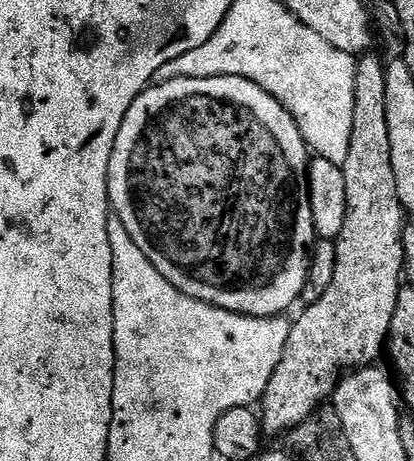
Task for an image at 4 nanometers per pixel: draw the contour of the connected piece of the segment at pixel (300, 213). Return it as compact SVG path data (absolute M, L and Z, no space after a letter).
M215 75L208 79L163 80L162 85L158 84L151 84L150 88L141 93L136 103L128 107L124 123L120 123L108 167L108 191L113 216L118 217L124 227L128 227L132 243L136 243L136 247L148 255L152 267L156 267L156 271L160 271L160 275L164 275L172 287L184 291L184 295L192 295L192 299L200 299L233 313L242 313L246 317L276 317L285 314L285 309L292 308L294 300L296 303L302 296L312 250L316 244L308 180L312 157L306 148L306 141L300 135L300 127L276 98L243 77Z

